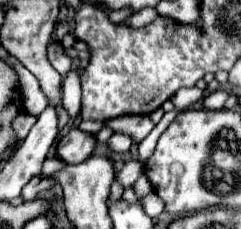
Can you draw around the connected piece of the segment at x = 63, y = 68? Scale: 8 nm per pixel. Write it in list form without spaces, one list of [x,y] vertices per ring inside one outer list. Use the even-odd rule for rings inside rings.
[[[52,41],[47,47],[48,60],[60,75],[67,74],[72,66],[72,58],[69,57],[63,46],[56,41]]]

